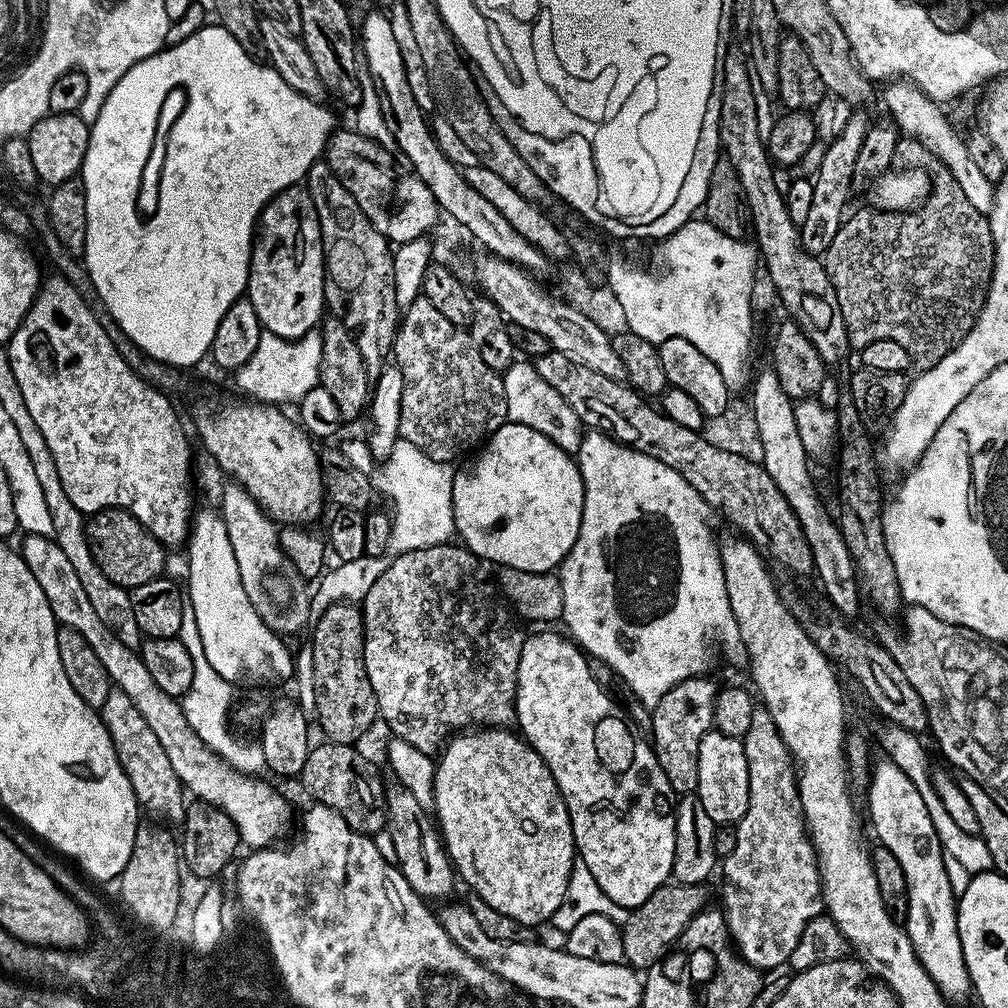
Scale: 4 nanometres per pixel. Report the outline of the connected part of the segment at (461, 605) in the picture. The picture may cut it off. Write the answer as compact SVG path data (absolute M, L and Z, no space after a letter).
M456 542L436 544L433 548L410 550L395 557L385 567L384 573L378 578L378 582L374 582L374 586L370 586L370 590L364 595L362 601L362 611L364 613L364 661L366 662L366 674L370 678L370 686L374 686L374 698L376 699L379 719L388 723L388 728L392 731L391 735L395 739L410 742L410 746L414 746L417 750L422 750L431 757L435 757L441 751L445 741L457 730L464 730L469 726L491 726L504 730L516 718L518 662L522 658L522 646L526 639L526 632L523 632L516 625L518 623L517 617L513 615L509 605L502 599L493 577L490 572L488 576L487 570L489 571L485 561Z

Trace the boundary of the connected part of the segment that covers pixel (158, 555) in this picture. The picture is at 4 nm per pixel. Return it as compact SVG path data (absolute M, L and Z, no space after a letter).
M104 508L87 521L86 527L94 562L102 566L102 574L106 574L110 582L118 582L118 586L131 590L138 586L146 586L146 582L154 582L165 575L164 563L167 562L169 553L164 545L158 542L158 538L154 538L154 534L150 534L150 530L146 530L142 522L138 522L138 518L130 515L127 508Z

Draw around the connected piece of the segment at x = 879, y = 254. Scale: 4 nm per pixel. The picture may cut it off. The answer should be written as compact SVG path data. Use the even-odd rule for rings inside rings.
M940 170L938 174L935 173L928 199L919 208L912 209L911 212L882 212L865 206L861 212L856 212L853 216L851 213L840 225L838 234L834 234L834 242L830 242L830 246L822 253L824 269L834 286L840 313L844 319L844 324L848 327L849 345L853 349L859 350L870 346L870 342L878 342L879 340L898 342L898 346L902 346L902 350L906 350L906 354L910 354L913 365L920 370L942 362L942 358L946 358L946 354L950 354L950 350L958 347L962 338L966 338L966 334L970 334L970 330L984 305L984 299L992 281L995 262L994 238L990 234L987 215L974 210L974 206L970 206L970 202L966 202L966 194L962 194L962 186L958 186L958 182L954 182L952 175L946 170Z

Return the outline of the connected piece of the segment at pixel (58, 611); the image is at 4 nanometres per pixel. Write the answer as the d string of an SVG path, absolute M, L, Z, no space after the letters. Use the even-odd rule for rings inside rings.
M42 535L44 536L26 537L22 555L26 566L30 566L30 574L38 578L38 586L42 586L42 594L46 594L46 602L57 625L78 630L78 634L86 638L90 650L98 654L98 662L102 662L108 679L115 688L122 690L122 694L130 697L134 706L138 706L142 718L146 718L150 730L154 730L158 742L162 742L162 750L166 750L166 758L170 758L170 766L174 766L174 774L178 774L185 789L195 799L204 800L230 814L240 835L240 843L245 849L273 847L292 820L292 812L288 809L283 794L260 780L262 778L232 768L216 752L205 746L202 738L194 734L194 726L186 722L183 703L177 697L166 694L166 690L162 690L162 686L158 686L158 682L150 678L150 670L146 670L143 655L137 649L114 638L110 626L106 626L106 622L102 622L102 618L98 618L94 611L94 605L88 600L82 582L74 571L74 565L68 561L66 554L62 554L51 535Z

